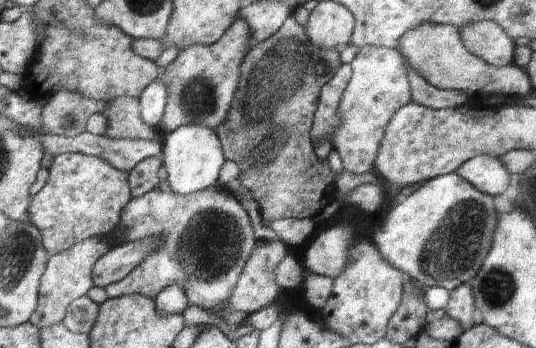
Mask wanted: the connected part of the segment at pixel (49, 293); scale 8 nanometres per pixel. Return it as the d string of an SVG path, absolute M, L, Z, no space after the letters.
M94 238L89 241L81 241L62 253L50 256L49 263L45 267L45 275L41 279L42 302L38 302L38 314L33 314L28 322L39 330L64 322L70 304L73 304L78 298L85 297L93 289L93 270L100 259L109 253L109 250L110 246L106 242L106 238L98 240Z

